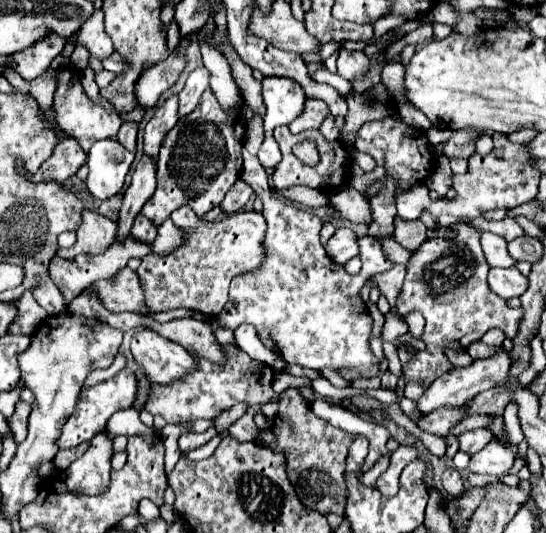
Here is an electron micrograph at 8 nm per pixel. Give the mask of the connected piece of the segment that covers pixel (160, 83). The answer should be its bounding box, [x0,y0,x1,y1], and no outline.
[136,56,184,110]

